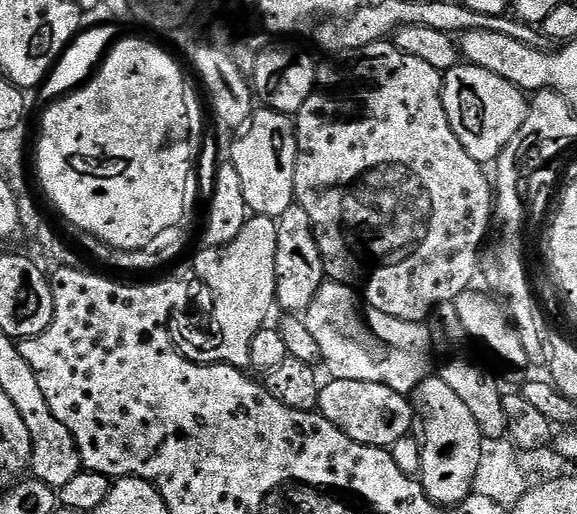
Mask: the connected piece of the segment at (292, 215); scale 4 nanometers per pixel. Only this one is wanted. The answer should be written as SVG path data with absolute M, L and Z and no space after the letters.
M293 202L286 214L275 217L278 244L275 255L277 267L277 292L275 303L288 314L303 314L308 311L310 302L314 302L314 294L326 282L322 254L318 250L316 235L310 222L310 214L301 204Z

